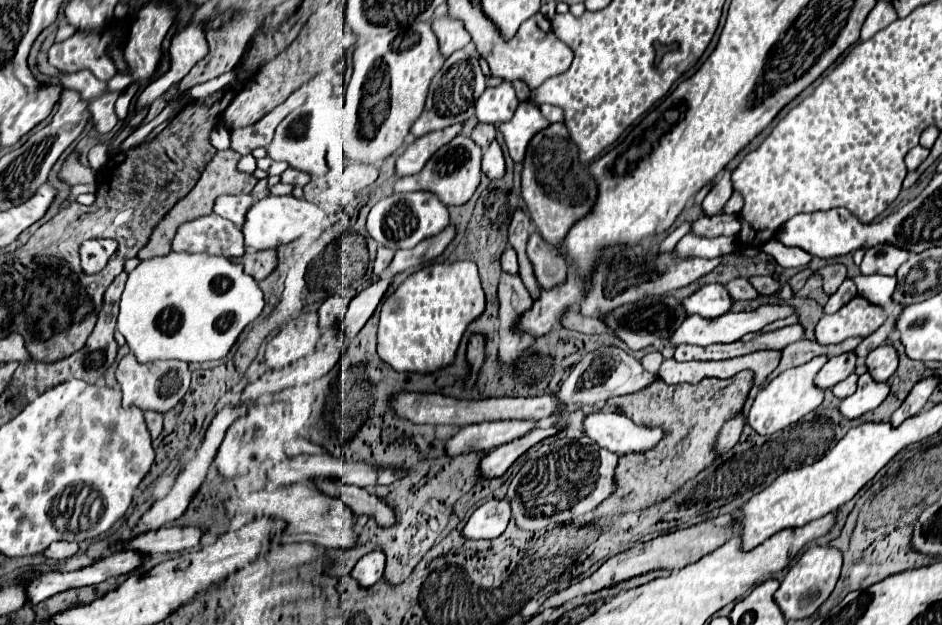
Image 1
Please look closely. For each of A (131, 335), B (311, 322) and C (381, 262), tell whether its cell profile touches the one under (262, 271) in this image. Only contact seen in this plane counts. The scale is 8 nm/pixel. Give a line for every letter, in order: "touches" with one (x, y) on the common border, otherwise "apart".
A: touches (244, 270)
B: apart
C: apart

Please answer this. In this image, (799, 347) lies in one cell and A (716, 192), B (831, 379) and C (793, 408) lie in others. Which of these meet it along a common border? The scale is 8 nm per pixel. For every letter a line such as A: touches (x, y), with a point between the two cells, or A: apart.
A: apart
B: touches (840, 354)
C: touches (797, 365)

